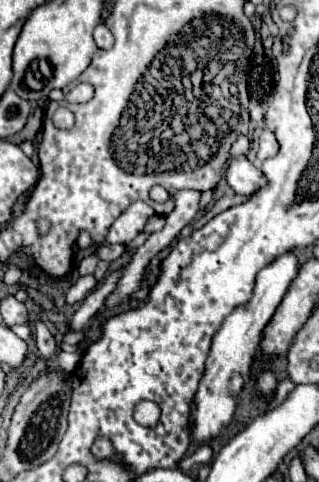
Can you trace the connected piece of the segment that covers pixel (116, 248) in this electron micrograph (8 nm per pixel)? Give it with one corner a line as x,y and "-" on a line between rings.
102,245
102,247
96,247
98,259
108,261
108,263
110,263
110,261
116,261
124,251
126,251
124,245

